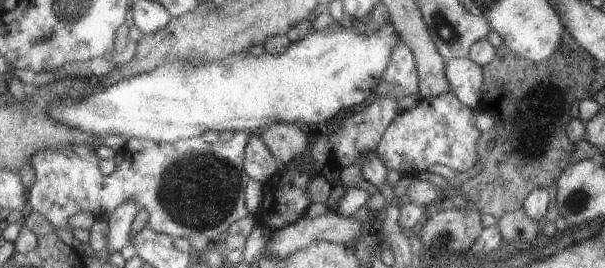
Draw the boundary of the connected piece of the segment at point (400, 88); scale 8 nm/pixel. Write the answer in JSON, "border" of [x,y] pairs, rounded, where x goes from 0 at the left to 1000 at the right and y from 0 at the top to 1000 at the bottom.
{"border":[[[661,142],[658,187],[651,187],[648,231],[641,246],[641,269],[635,276],[631,306],[625,313],[625,336],[618,343],[621,366],[668,366],[694,343],[694,269],[691,231],[684,209],[684,187]]]}

